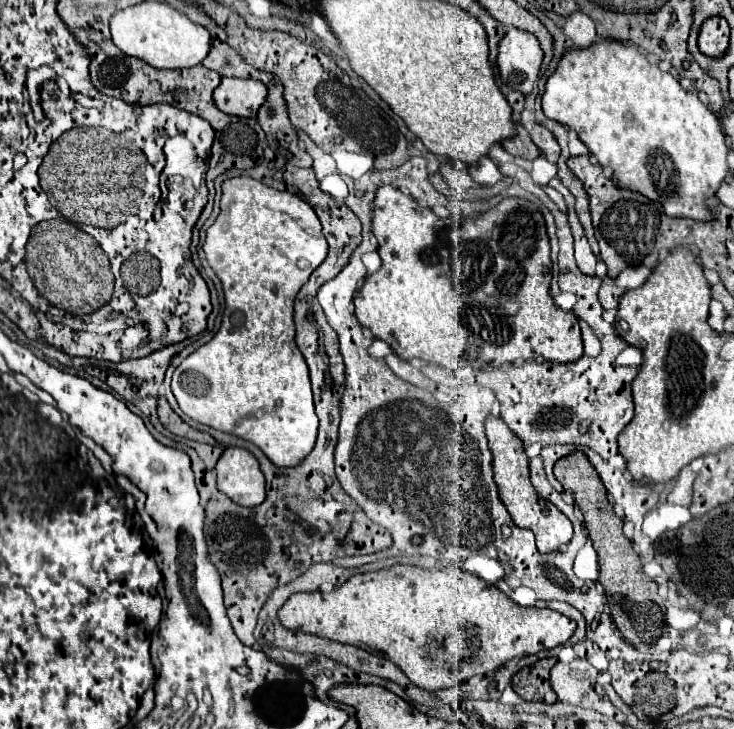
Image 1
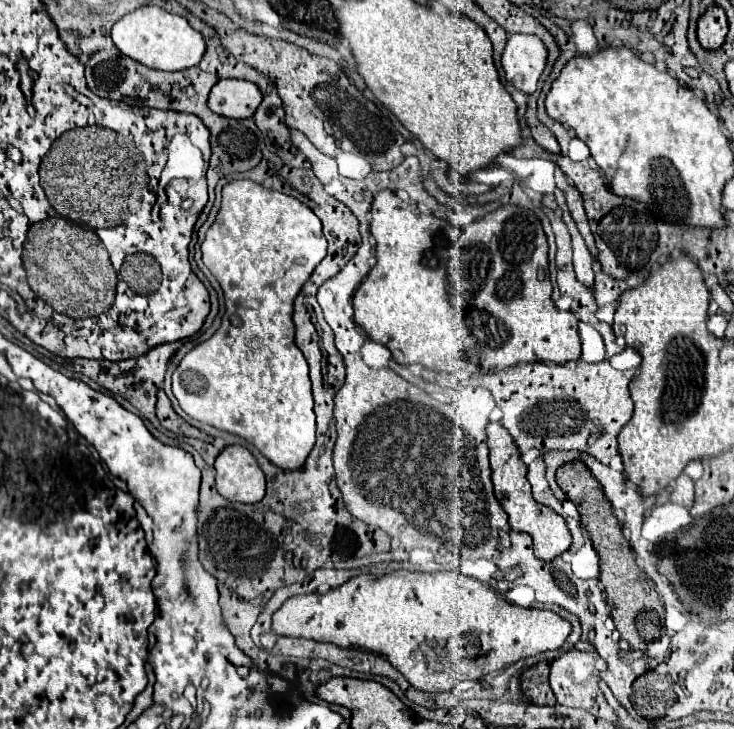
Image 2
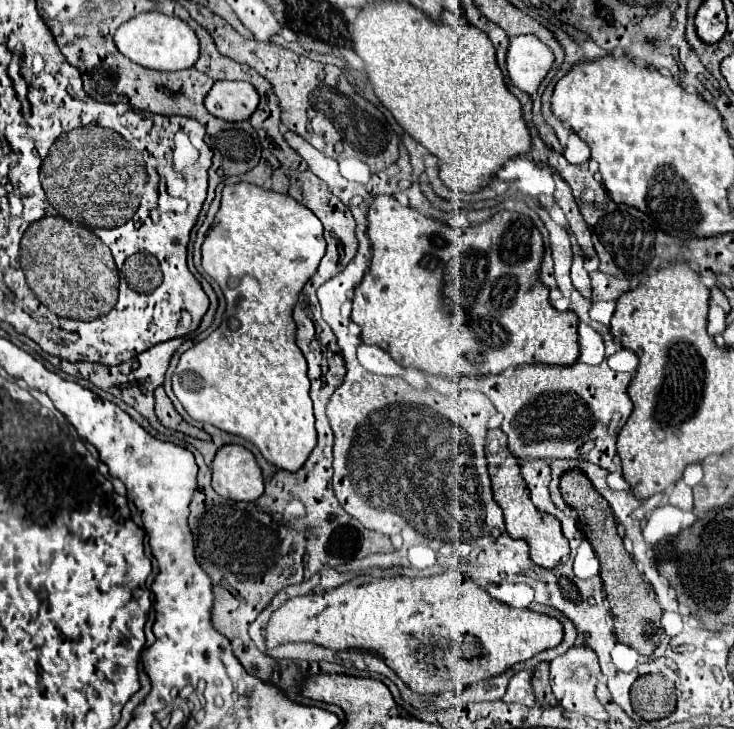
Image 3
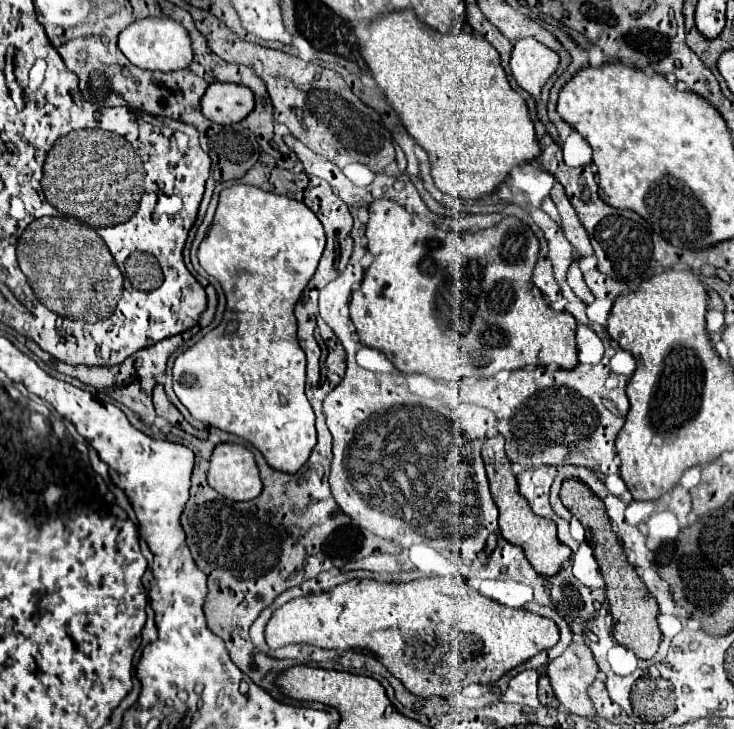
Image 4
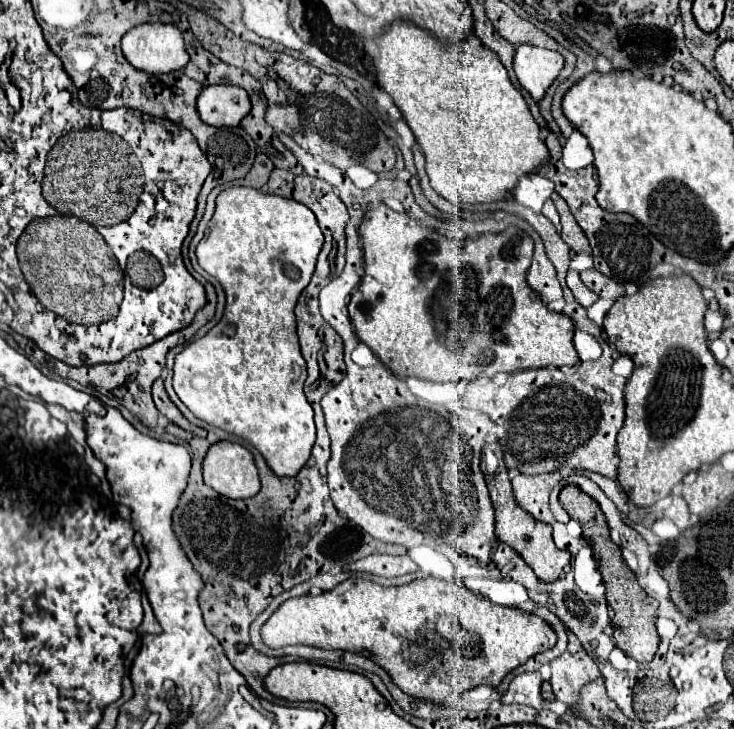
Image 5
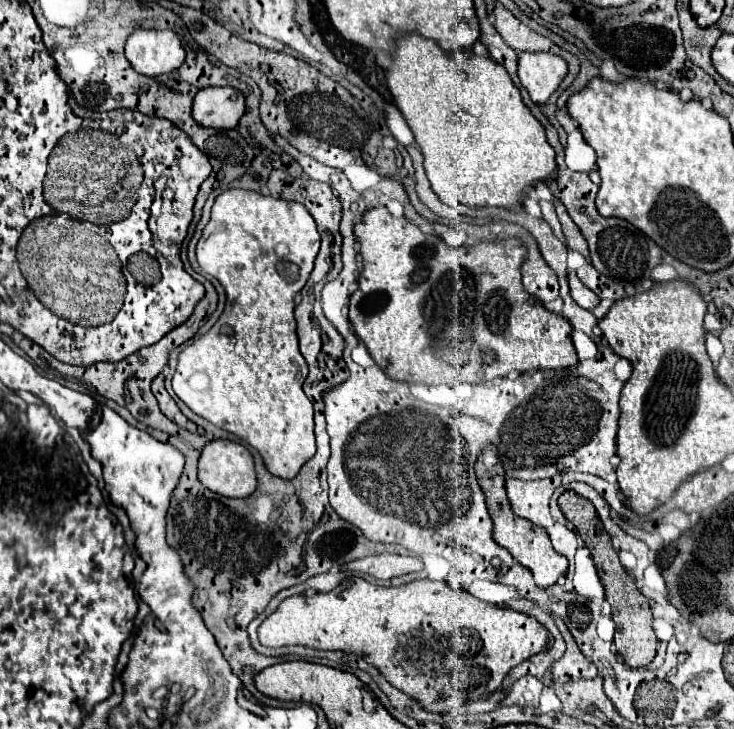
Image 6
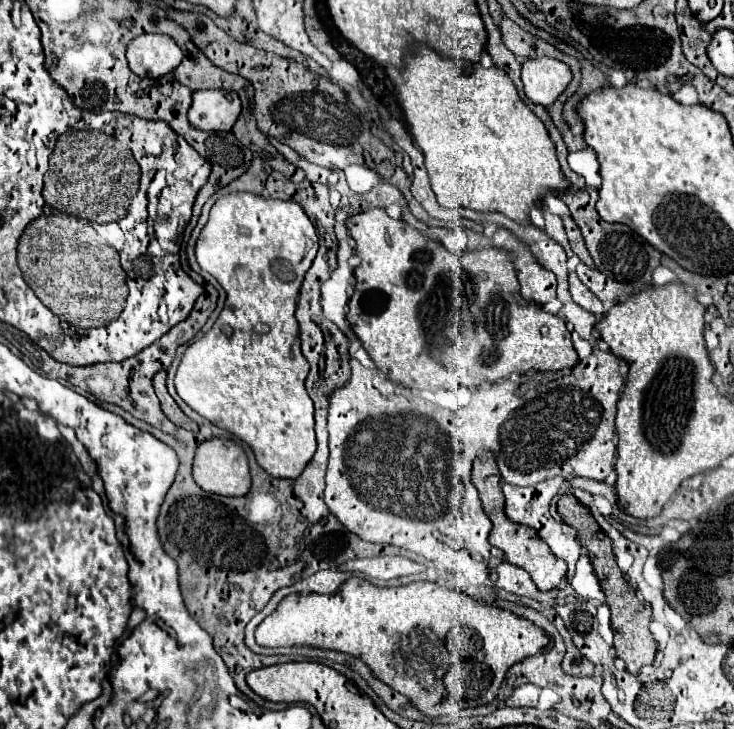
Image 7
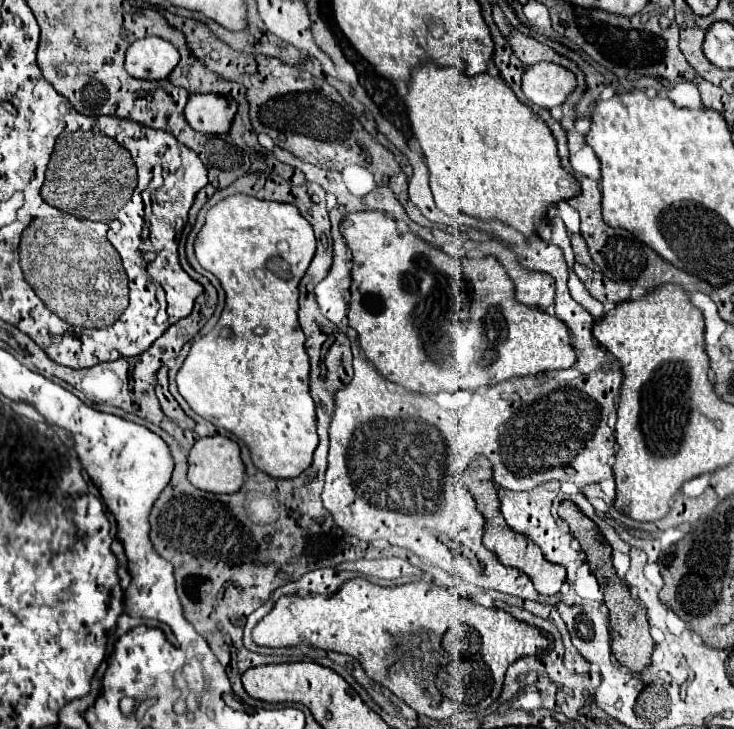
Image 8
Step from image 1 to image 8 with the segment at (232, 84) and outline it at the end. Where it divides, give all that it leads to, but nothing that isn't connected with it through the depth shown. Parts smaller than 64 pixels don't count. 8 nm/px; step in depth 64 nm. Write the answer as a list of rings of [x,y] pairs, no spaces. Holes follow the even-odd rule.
[[[190,94],[184,116],[188,124],[202,134],[226,134],[238,112],[238,102],[232,96]]]

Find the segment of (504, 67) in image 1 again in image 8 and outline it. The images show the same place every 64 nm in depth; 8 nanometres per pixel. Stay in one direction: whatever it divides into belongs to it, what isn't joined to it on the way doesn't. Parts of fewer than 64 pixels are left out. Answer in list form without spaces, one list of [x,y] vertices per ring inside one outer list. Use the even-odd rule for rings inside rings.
[[[538,62],[532,66],[526,66],[522,76],[522,92],[524,96],[542,106],[542,108],[554,108],[564,102],[564,98],[574,90],[576,78],[574,74],[554,62]]]

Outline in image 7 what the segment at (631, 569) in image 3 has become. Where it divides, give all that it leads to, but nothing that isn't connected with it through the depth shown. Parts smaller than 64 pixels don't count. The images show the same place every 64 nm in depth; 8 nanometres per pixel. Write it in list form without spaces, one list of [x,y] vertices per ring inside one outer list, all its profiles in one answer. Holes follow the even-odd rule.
[[[564,494],[558,500],[558,514],[562,516],[562,520],[566,524],[570,524],[578,536],[582,546],[588,550],[590,562],[594,566],[594,572],[600,580],[600,586],[606,594],[606,604],[612,610],[612,628],[614,628],[614,648],[620,660],[624,660],[626,670],[636,674],[640,672],[642,666],[652,664],[654,656],[656,656],[656,640],[648,628],[650,624],[650,616],[652,616],[652,608],[650,604],[646,604],[644,600],[640,600],[636,596],[636,590],[630,586],[630,582],[624,578],[624,574],[620,572],[618,564],[616,564],[616,556],[612,552],[612,540],[598,528],[598,522],[590,516],[590,510],[578,502],[572,494]]]

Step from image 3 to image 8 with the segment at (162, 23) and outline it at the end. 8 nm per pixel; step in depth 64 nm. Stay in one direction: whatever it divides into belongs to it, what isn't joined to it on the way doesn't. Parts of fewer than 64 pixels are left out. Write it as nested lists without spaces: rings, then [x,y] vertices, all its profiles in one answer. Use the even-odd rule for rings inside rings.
[[[150,36],[130,44],[126,52],[126,70],[134,78],[160,80],[166,78],[178,64],[180,54],[164,38]]]

